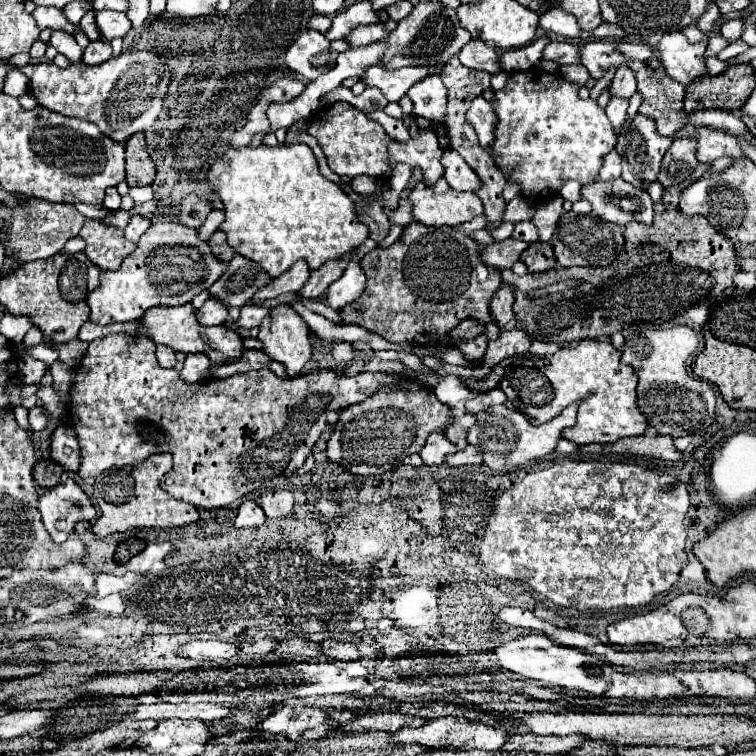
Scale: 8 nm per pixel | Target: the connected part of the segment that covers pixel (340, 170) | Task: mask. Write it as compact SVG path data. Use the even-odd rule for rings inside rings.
M339 101L333 105L321 107L319 113L315 113L313 119L309 121L307 133L317 139L319 147L325 153L329 169L341 177L353 179L357 175L369 175L369 177L377 177L381 181L389 181L393 177L395 165L405 163L411 169L421 167L423 181L431 187L445 173L445 167L441 163L443 151L441 151L437 135L431 127L419 129L419 133L415 137L409 137L407 143L399 143L399 141L391 139L379 123L371 121L363 111L355 109L349 103Z

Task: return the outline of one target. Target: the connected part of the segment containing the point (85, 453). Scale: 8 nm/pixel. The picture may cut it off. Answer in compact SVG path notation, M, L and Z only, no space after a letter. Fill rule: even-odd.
M107 335L89 343L89 349L75 369L75 383L69 391L69 419L81 445L79 477L97 477L111 467L137 465L149 455L171 453L173 469L169 473L169 485L163 489L169 495L203 509L229 507L233 501L249 493L281 487L295 473L295 469L305 463L311 447L321 437L331 399L333 409L343 409L349 403L363 401L379 387L405 379L405 375L399 373L359 373L355 377L345 377L333 371L317 371L301 375L297 381L289 381L277 377L271 369L259 369L237 373L227 379L201 379L197 383L187 383L175 369L159 367L155 351L156 344L143 335ZM241 411L245 411L245 419L241 421L241 437L233 437L233 433L237 433L233 417L237 417ZM145 423L159 427L165 435L165 441L155 443L143 439L139 429Z

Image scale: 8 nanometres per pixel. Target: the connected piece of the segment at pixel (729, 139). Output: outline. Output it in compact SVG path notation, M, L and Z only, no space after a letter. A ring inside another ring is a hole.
M699 129L697 133L693 133L691 137L697 137L699 141L699 151L697 151L697 159L701 163L713 163L719 157L729 157L731 161L743 159L745 153L739 147L737 137L721 133L721 131L711 131L711 129Z

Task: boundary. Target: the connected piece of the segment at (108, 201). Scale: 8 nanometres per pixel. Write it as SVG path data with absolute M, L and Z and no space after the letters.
M107 189L107 195L105 195L105 201L103 201L103 207L109 209L109 211L119 211L121 207L121 195L117 193L117 189Z

